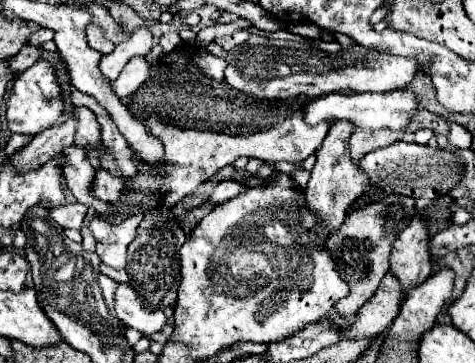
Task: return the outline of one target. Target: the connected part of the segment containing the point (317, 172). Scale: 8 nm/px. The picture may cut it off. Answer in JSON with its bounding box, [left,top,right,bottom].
[306,123,370,243]

